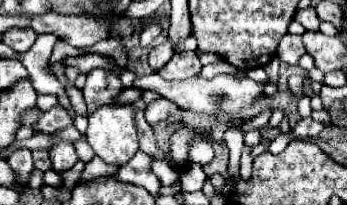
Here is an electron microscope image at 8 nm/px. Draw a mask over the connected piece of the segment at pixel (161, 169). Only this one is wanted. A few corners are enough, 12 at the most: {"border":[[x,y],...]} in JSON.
{"border":[[154,160],[152,172],[162,186],[178,182],[178,174],[166,162]]}

